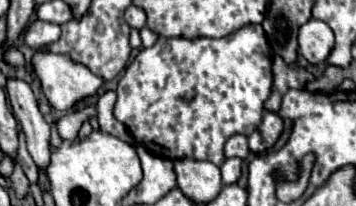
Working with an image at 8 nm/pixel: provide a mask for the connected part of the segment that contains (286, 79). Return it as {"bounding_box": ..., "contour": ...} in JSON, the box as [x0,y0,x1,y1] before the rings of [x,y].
{"bounding_box":[264,57,314,113],"contour":[[[274,57],[272,63],[272,73],[274,73],[274,85],[272,85],[272,95],[268,97],[268,101],[264,103],[264,107],[272,113],[276,113],[280,109],[282,97],[288,89],[304,89],[310,81],[314,81],[314,75],[308,73],[306,69],[298,67],[298,65],[286,65],[282,61],[282,57]]]}

